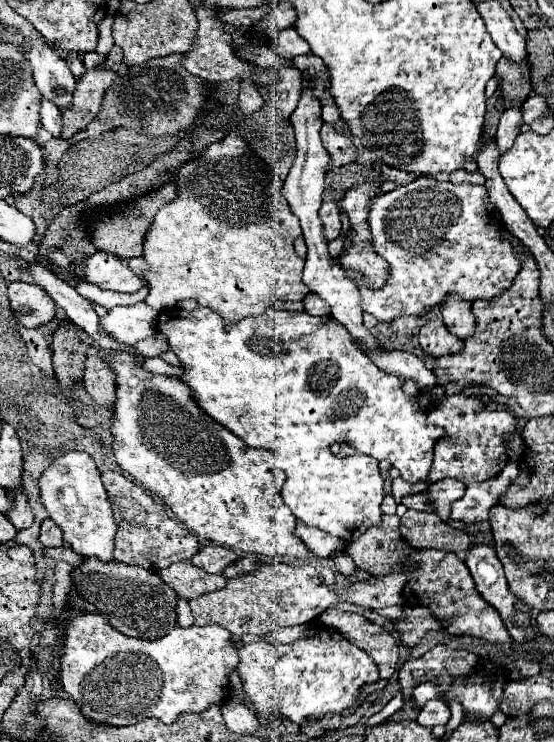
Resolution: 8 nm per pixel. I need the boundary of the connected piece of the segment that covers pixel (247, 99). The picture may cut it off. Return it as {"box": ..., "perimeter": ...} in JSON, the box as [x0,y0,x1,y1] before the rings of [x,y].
{"box":[240,78,264,116],"perimeter":[[[242,78],[242,90],[240,90],[240,112],[244,116],[250,116],[254,110],[260,110],[264,106],[262,102],[262,96],[258,92],[258,84],[254,80],[248,80],[248,78]]]}

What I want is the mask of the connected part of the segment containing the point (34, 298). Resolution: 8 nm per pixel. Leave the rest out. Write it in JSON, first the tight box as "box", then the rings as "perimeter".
{"box":[8,282,58,328],"perimeter":[[[12,282],[8,286],[8,298],[12,314],[26,328],[38,328],[56,318],[58,304],[36,284]]]}

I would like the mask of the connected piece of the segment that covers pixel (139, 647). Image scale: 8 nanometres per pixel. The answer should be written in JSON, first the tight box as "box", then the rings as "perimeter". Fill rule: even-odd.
{"box":[60,612,238,724],"perimeter":[[[84,612],[70,620],[64,630],[64,654],[60,664],[60,682],[64,692],[78,704],[80,712],[94,724],[136,724],[146,718],[158,718],[166,724],[174,722],[182,712],[200,714],[214,702],[228,696],[228,672],[238,664],[238,650],[230,644],[230,632],[210,626],[174,626],[158,640],[138,640],[120,634],[102,614]]]}

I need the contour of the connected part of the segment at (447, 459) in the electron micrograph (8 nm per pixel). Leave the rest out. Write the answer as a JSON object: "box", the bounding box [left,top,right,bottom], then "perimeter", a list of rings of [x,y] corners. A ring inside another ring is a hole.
{"box":[392,396,518,504],"perimeter":[[[446,396],[438,406],[434,406],[428,414],[428,422],[434,426],[444,428],[448,436],[440,438],[434,446],[434,462],[430,478],[424,484],[410,484],[406,480],[394,480],[392,482],[392,496],[396,504],[408,494],[424,492],[430,482],[442,480],[442,478],[458,478],[464,484],[484,482],[502,472],[502,468],[510,462],[510,456],[506,452],[508,448],[508,436],[518,428],[516,418],[510,412],[490,410],[486,404],[476,396]]]}

